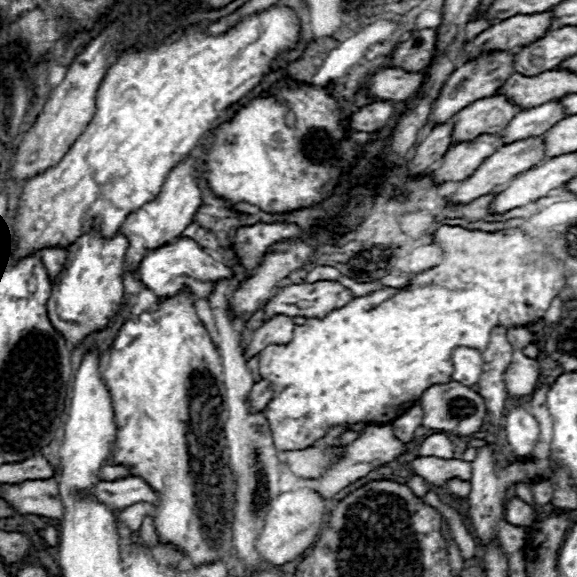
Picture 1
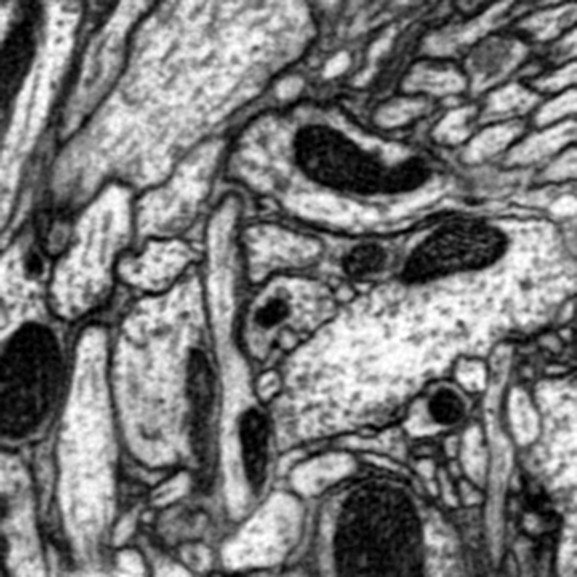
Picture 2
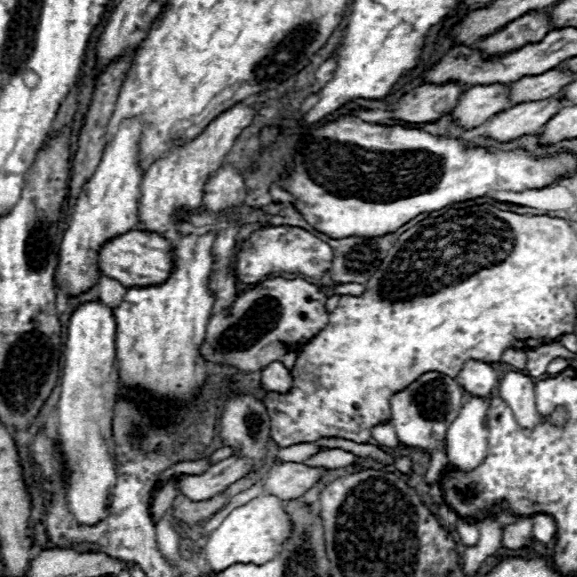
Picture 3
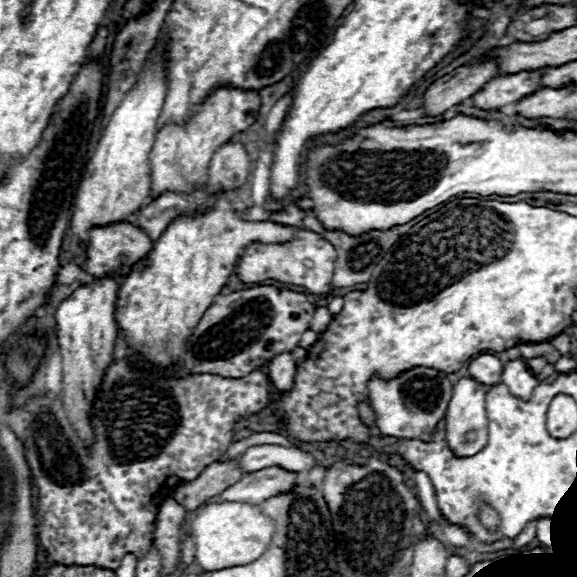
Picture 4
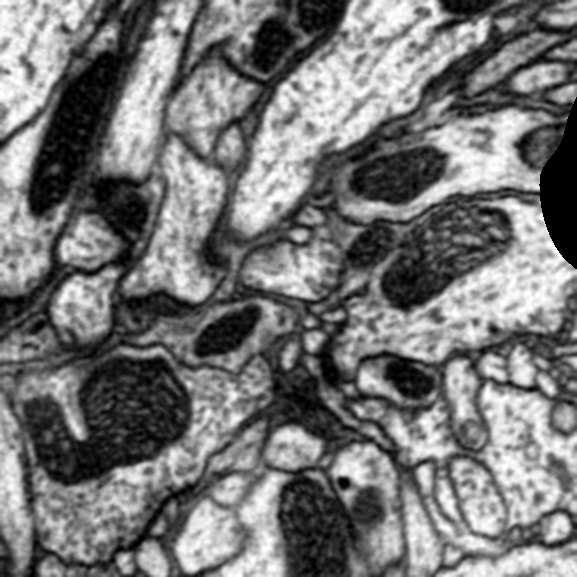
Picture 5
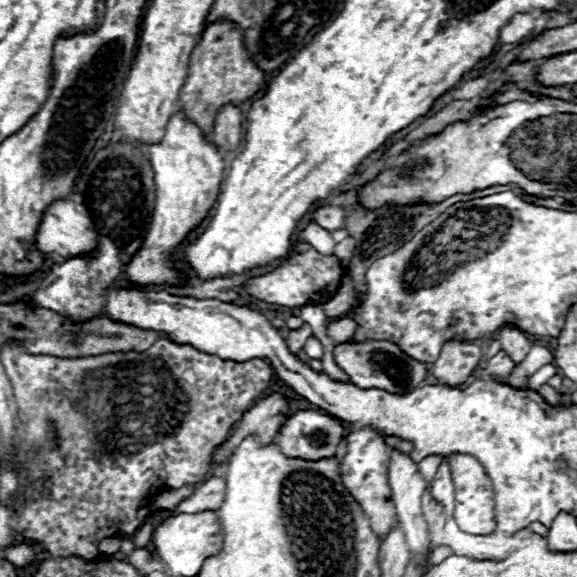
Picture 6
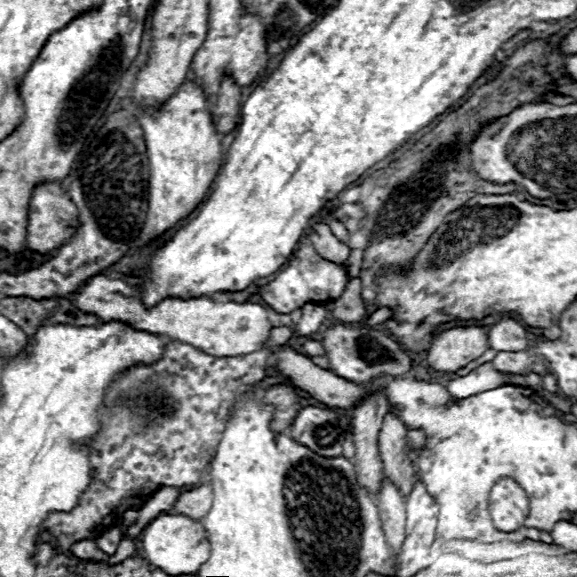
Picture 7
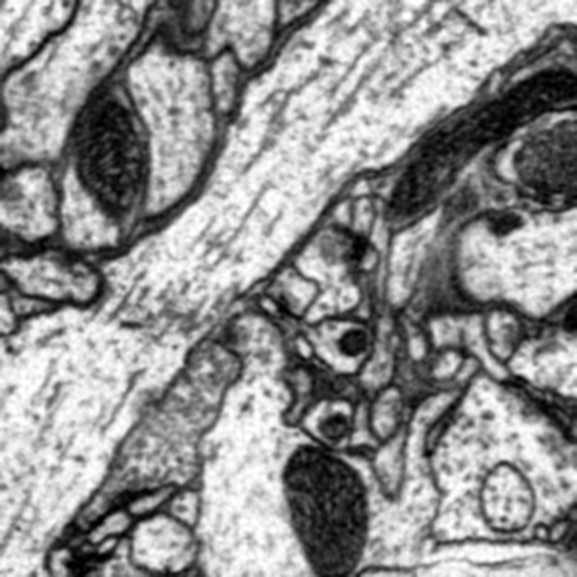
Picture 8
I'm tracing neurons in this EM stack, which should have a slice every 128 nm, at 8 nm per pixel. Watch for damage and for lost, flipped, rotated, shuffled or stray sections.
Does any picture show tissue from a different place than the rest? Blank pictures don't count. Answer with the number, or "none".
none

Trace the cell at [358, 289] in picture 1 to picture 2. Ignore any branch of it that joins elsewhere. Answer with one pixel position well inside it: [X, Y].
[345, 293]

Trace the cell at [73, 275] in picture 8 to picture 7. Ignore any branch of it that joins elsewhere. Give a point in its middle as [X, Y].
[222, 330]

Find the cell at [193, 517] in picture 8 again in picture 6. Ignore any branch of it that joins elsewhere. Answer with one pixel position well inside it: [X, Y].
[212, 496]

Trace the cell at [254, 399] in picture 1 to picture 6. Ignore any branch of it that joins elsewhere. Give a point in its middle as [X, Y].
[297, 339]

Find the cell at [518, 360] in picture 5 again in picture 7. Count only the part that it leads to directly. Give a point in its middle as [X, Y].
[507, 335]

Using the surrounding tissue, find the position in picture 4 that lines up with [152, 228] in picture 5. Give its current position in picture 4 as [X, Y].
[152, 228]

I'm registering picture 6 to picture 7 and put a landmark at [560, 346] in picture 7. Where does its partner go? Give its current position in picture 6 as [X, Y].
[560, 346]

